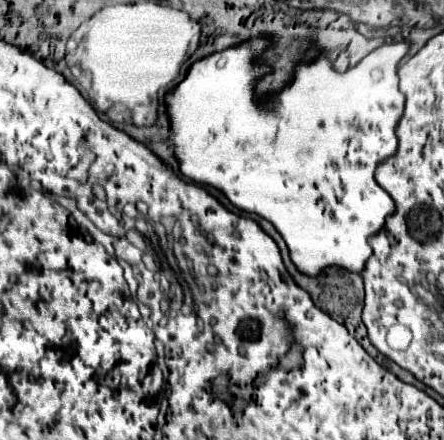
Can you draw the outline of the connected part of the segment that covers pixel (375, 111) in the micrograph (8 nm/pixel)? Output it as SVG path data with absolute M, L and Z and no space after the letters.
M261 34L257 38L251 38L251 40L245 40L245 42L237 44L233 48L221 50L221 52L213 52L213 54L209 54L209 56L193 62L189 66L189 70L187 70L185 80L179 86L175 86L171 92L167 92L165 106L167 106L169 130L171 130L171 148L173 148L173 154L177 158L177 162L179 162L179 170L181 170L183 176L187 176L189 180L193 180L197 184L215 186L239 210L253 212L253 214L269 220L277 228L277 232L283 236L283 240L285 240L285 244L289 248L289 254L291 254L293 264L303 274L315 278L325 268L331 268L331 266L345 268L349 272L361 274L363 268L365 268L367 258L373 254L373 250L369 246L369 238L375 236L385 226L385 218L395 212L393 198L375 182L375 168L377 168L377 164L373 164L373 162L383 162L383 160L391 158L391 154L395 154L395 150L399 146L399 140L397 140L397 134L395 134L395 126L399 124L399 118L403 116L403 102L405 102L405 98L403 98L403 92L399 90L397 66L407 56L407 52L411 48L411 42L409 40L401 40L401 42L393 42L393 44L387 44L387 46L379 46L377 50L373 50L371 54L367 54L359 64L355 64L347 72L337 72L331 66L331 60L329 60L327 54L319 54L315 60L305 60L303 58L303 60L299 60L293 66L293 78L291 78L291 82L287 86L283 86L275 94L265 94L263 98L257 98L257 94L255 94L257 92L257 82L261 78L273 74L271 66L265 60L265 52L271 46L273 46L273 36Z

